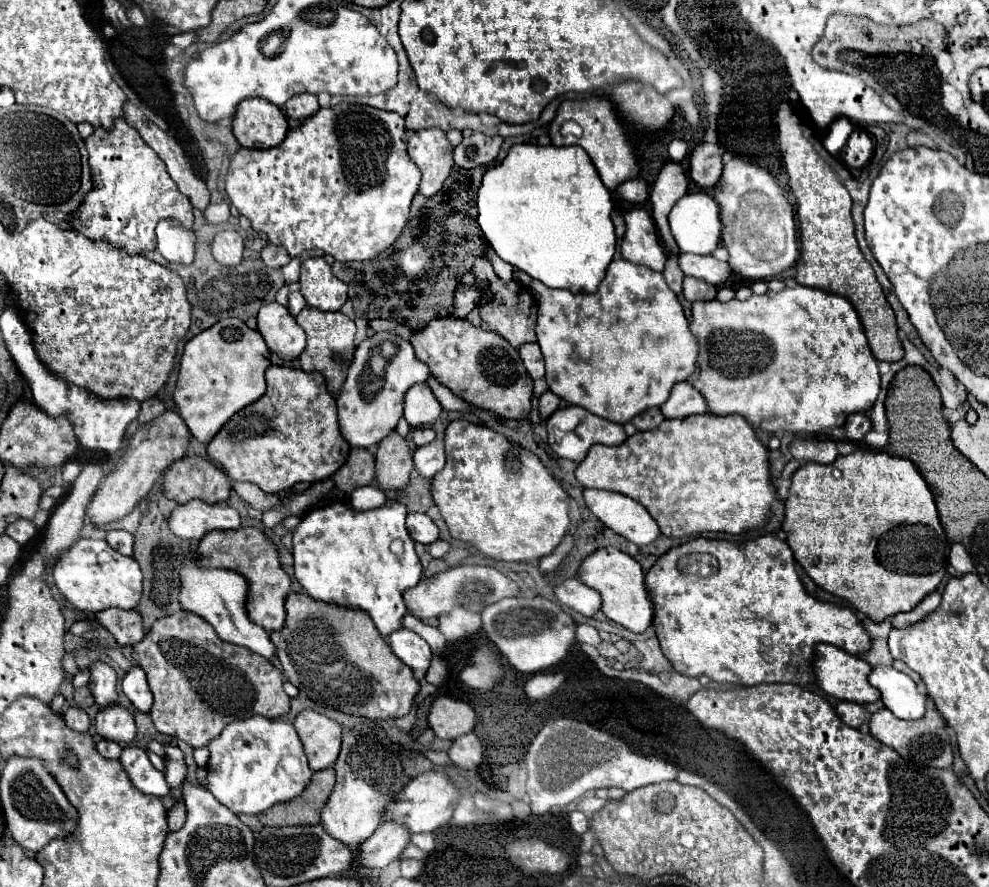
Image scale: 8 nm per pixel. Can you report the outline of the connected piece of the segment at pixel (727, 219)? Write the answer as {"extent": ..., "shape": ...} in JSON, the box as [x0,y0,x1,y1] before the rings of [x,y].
{"extent":[712,158,800,280],"shape":[[[732,158],[723,167],[720,182],[712,188],[712,198],[720,206],[722,244],[730,258],[730,268],[750,280],[770,280],[792,268],[800,254],[794,208],[776,184],[772,174],[758,164]]]}

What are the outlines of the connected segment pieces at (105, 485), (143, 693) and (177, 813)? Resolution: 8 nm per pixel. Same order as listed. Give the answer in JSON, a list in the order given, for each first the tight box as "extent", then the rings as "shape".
[{"extent":[88,410,190,524],"shape":[[[166,410],[158,418],[154,418],[148,424],[142,424],[134,436],[128,440],[128,446],[122,454],[122,458],[116,462],[114,470],[104,478],[98,492],[94,494],[88,516],[94,524],[106,524],[112,520],[118,520],[126,516],[154,486],[154,482],[164,474],[164,470],[178,458],[186,454],[190,442],[190,430],[180,418],[178,412]]]},{"extent":[122,666,154,714],"shape":[[[134,666],[122,680],[122,690],[124,694],[128,696],[128,700],[144,714],[150,712],[152,708],[152,702],[154,702],[154,696],[148,688],[148,682],[146,682],[146,674],[140,666]]]},{"extent":[168,800,186,830],"shape":[[[178,800],[174,804],[174,808],[168,812],[168,826],[170,826],[170,830],[182,828],[184,820],[186,820],[186,806],[182,804],[182,800]]]}]

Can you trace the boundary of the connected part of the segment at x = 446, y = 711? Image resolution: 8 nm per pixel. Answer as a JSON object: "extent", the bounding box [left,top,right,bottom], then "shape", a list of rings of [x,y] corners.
{"extent":[428,696,478,740],"shape":[[[440,696],[432,704],[428,722],[438,738],[456,740],[458,736],[470,734],[476,728],[478,716],[470,704],[450,696]]]}

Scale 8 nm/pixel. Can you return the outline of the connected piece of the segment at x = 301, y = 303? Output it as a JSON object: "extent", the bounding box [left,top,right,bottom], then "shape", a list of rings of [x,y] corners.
{"extent":[288,292,306,316],"shape":[[[292,292],[292,294],[290,294],[290,304],[288,304],[290,314],[292,314],[292,316],[298,316],[304,308],[306,308],[306,300],[304,300],[304,296],[302,296],[300,292]]]}

